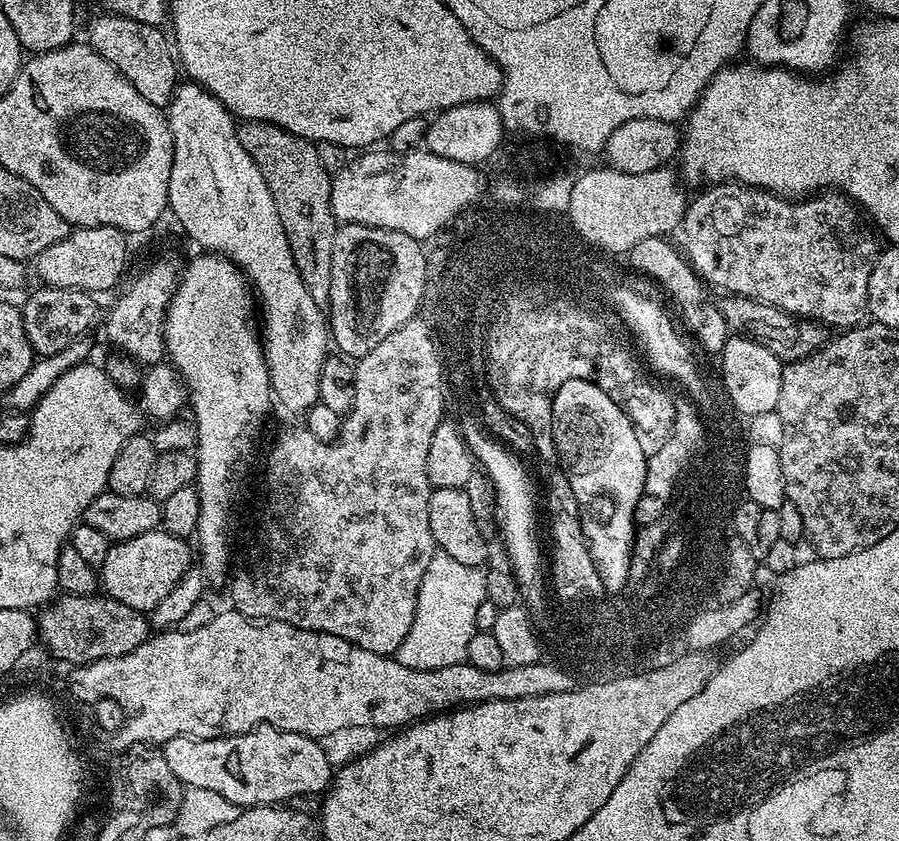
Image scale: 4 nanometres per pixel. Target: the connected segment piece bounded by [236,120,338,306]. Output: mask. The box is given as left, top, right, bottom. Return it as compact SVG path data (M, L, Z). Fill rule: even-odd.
M246 120L237 127L236 137L238 142L242 142L242 150L254 158L254 166L262 170L266 186L270 186L274 206L278 206L278 218L282 218L282 230L286 230L294 262L302 274L302 282L306 282L306 290L310 290L310 298L322 306L327 305L331 286L332 240L338 229L336 215L332 212L333 173L323 168L313 141L279 128L277 124Z

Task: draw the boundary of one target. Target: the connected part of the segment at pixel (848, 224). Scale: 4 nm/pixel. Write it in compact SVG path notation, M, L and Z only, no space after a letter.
M729 182L705 187L691 197L690 203L696 207L696 212L710 210L712 214L712 210L722 210L720 214L726 212L726 218L720 222L726 222L726 226L740 226L740 234L736 232L734 236L734 266L728 268L728 264L720 264L716 270L712 266L708 270L706 262L700 262L698 258L698 264L704 264L699 279L705 285L711 286L715 280L724 282L732 278L734 290L729 290L727 295L769 304L791 316L803 316L805 320L815 320L829 329L836 328L832 330L847 330L865 319L870 274L876 264L878 247L875 238L868 233L869 225L860 224L861 209L847 196L835 190L825 190L811 198L785 198L762 188Z

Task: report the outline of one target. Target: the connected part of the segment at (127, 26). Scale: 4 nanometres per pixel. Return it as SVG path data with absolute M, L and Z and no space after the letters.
M103 15L89 22L87 43L92 45L95 52L105 56L124 75L126 82L130 82L130 86L134 86L134 90L146 98L146 102L155 108L167 109L178 87L178 60L169 37L164 37L157 25L143 24L125 16Z

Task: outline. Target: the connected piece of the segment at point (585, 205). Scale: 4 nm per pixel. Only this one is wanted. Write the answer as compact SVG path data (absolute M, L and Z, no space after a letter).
M607 166L601 168L602 170L592 171L590 176L575 177L568 209L575 237L584 240L589 247L605 255L618 253L624 256L638 242L650 237L669 235L668 232L673 233L679 227L688 202L686 196L684 200L679 179L673 171L671 173L670 169L663 167L646 174L630 175L614 171Z

